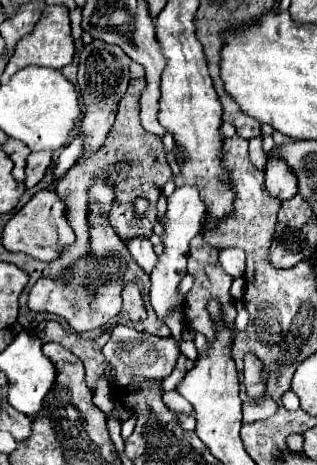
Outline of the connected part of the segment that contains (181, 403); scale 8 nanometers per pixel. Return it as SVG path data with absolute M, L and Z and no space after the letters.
M175 390L173 392L167 392L167 394L163 394L163 400L165 400L165 404L167 404L167 408L176 413L185 413L189 414L189 416L193 416L193 408L191 408L191 404L185 400L185 398L181 398Z

